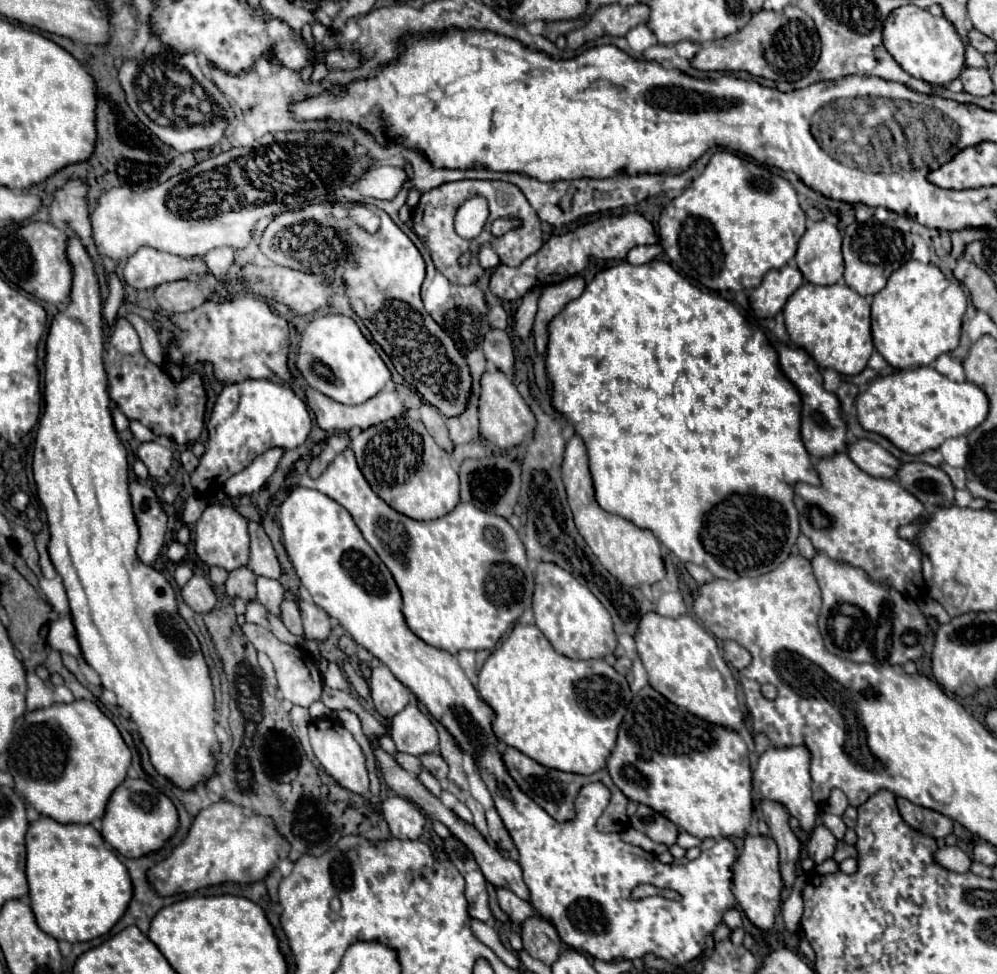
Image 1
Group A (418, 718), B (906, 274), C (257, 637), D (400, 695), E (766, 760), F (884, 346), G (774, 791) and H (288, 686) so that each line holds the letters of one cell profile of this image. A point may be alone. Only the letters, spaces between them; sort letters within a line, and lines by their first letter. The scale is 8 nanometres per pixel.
A
B F
C H
D
E G

